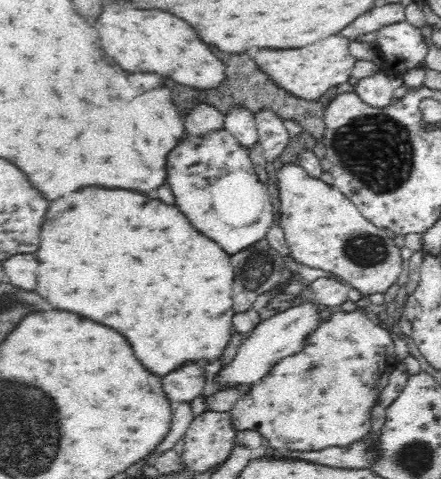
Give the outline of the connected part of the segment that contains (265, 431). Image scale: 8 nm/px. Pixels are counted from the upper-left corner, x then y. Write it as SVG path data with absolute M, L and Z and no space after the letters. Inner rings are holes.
M358 310L336 312L310 338L302 352L278 363L264 379L252 383L251 389L237 399L230 412L234 414L238 430L254 429L268 439L271 448L293 451L346 447L364 439L370 434L370 409L378 403L379 396L400 364L389 330L376 325Z

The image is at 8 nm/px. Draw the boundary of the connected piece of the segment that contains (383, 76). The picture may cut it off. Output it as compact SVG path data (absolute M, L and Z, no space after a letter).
M382 69L372 76L358 79L355 88L367 104L381 107L390 104L396 88L402 86L403 83L403 75L388 74Z

